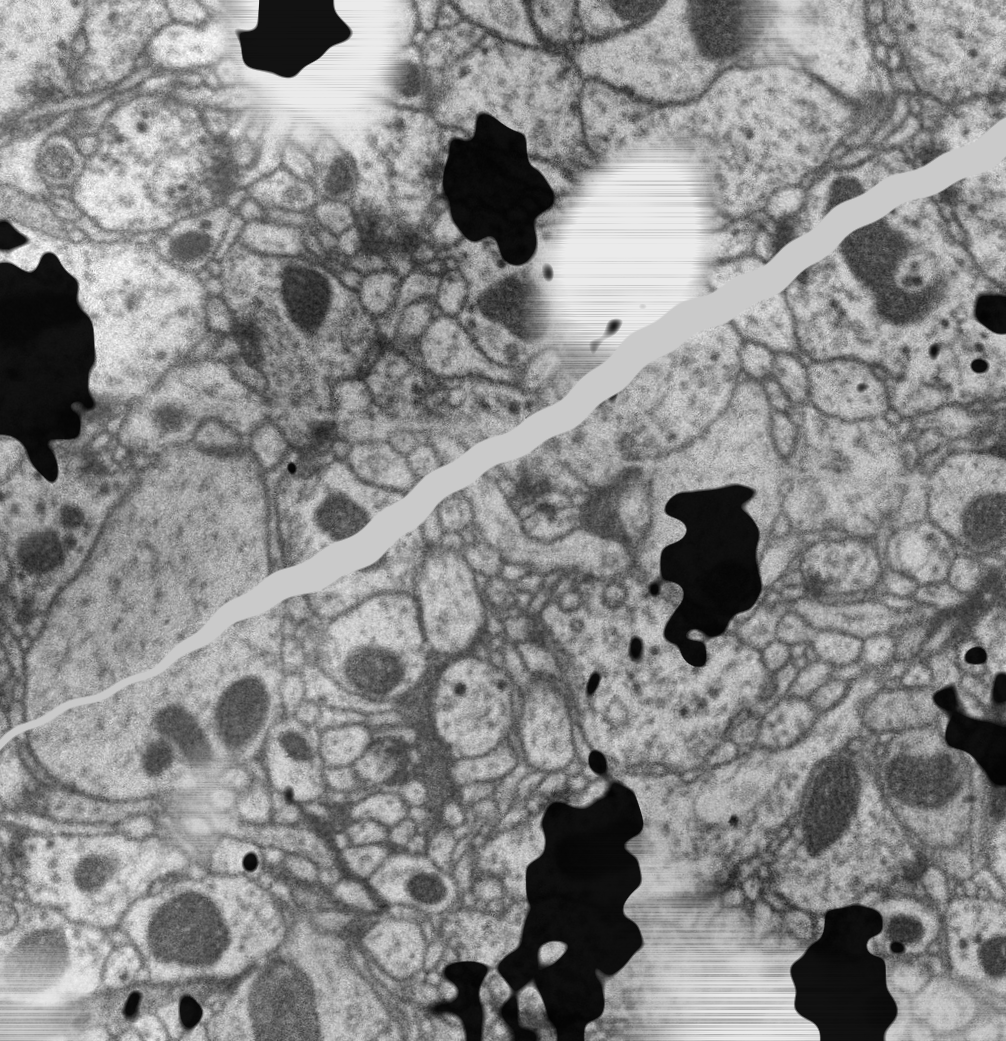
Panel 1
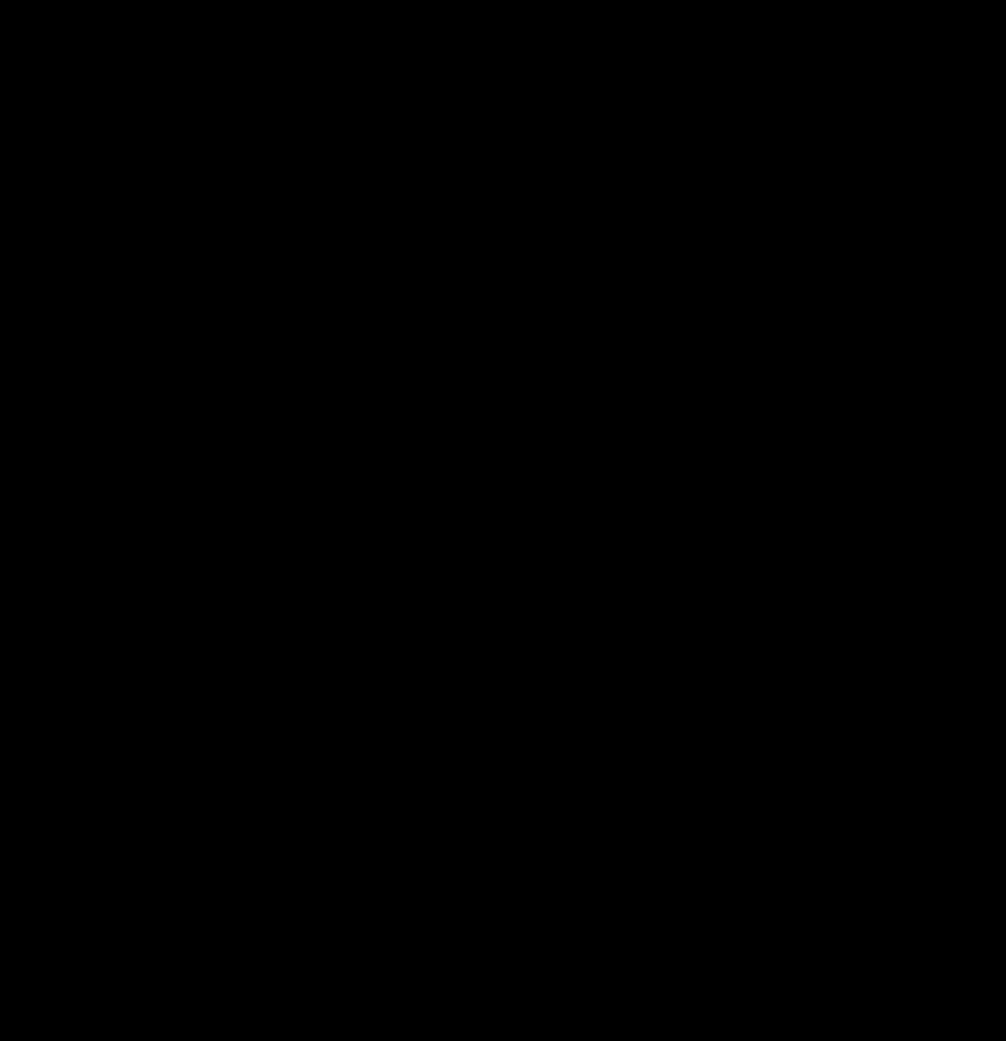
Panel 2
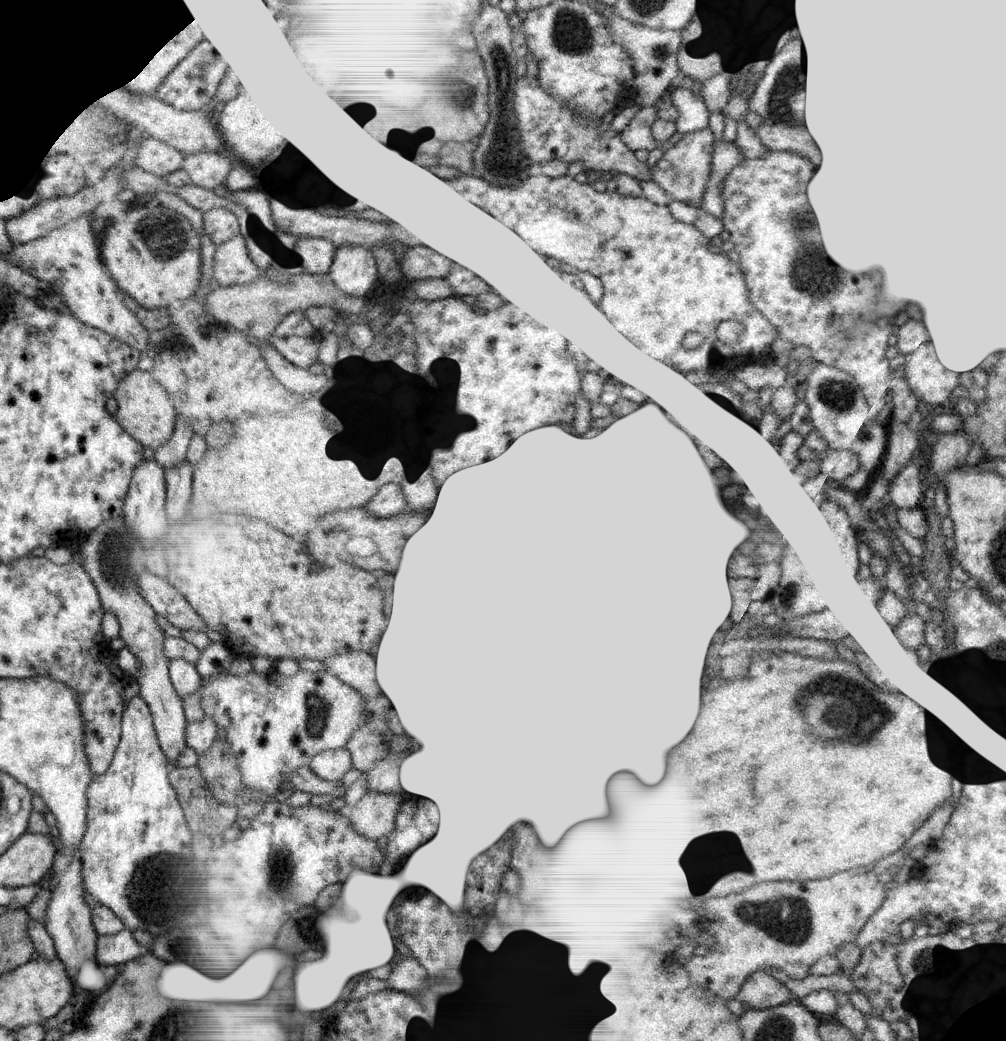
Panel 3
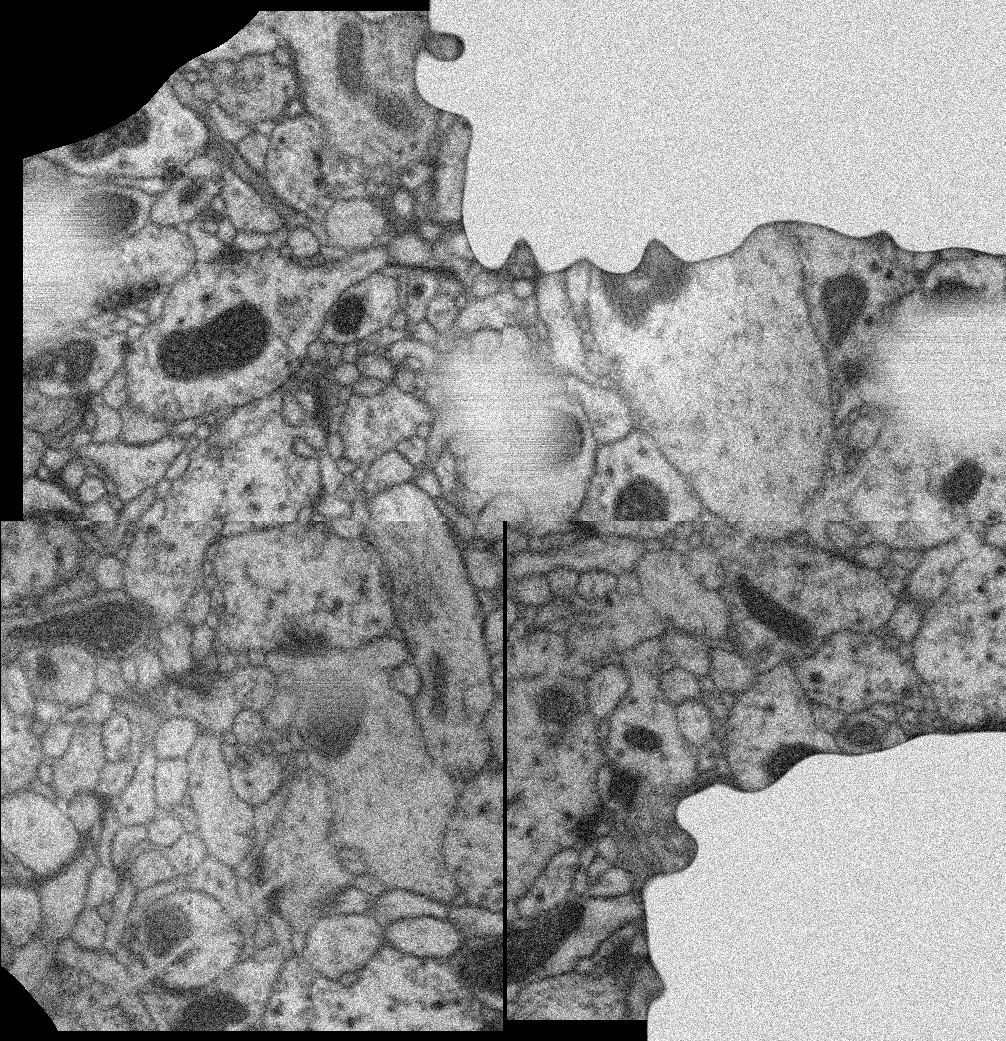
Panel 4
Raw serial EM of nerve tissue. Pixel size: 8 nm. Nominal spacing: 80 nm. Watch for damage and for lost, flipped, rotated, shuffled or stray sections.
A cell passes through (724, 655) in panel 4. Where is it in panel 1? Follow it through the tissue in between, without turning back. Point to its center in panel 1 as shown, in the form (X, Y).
(378, 289)

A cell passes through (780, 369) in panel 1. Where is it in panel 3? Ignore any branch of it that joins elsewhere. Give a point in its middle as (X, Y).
(174, 452)

